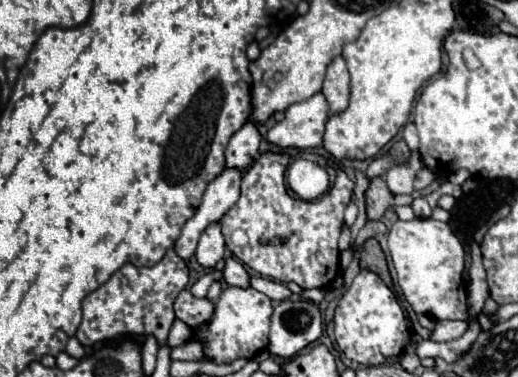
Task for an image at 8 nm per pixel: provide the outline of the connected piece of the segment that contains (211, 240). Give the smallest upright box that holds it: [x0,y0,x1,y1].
[195,224,225,268]

